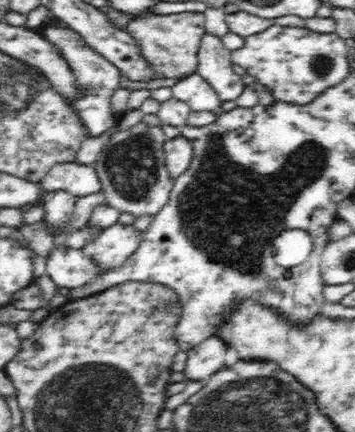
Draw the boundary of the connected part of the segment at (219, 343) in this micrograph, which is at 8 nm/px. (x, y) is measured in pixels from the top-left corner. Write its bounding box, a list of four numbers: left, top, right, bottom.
[183,336,227,381]

